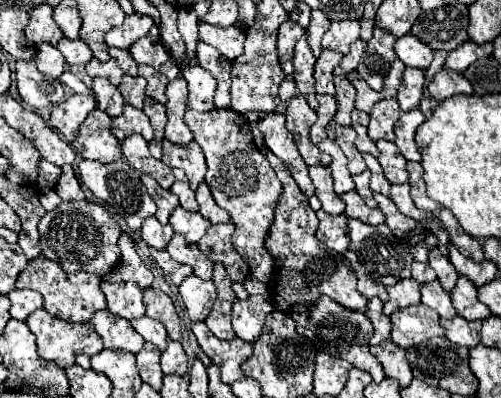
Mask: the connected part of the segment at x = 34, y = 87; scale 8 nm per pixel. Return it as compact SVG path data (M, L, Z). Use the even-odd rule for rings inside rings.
M16 61L16 83L22 101L32 107L48 107L64 101L64 87L58 79L50 79L34 67L34 61Z

